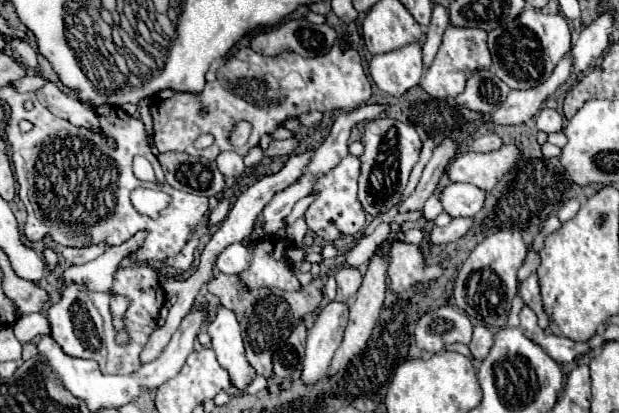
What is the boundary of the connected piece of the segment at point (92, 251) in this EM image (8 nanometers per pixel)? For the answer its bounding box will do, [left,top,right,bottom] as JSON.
[57,244,105,264]

